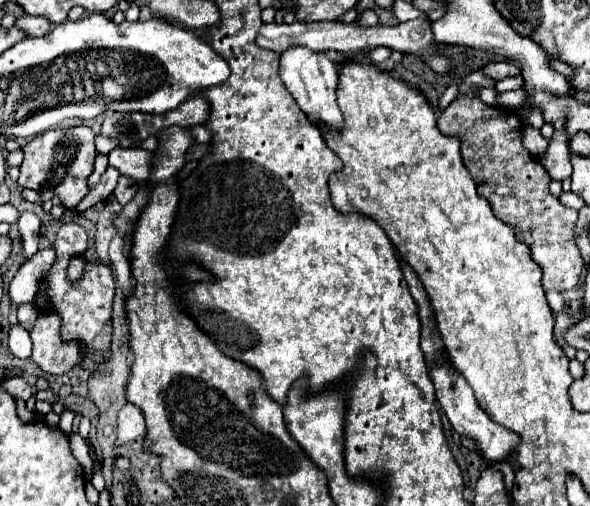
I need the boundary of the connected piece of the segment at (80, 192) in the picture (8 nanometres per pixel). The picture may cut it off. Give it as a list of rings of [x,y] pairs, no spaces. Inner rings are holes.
[[[88,126],[48,130],[32,138],[24,148],[24,162],[20,166],[18,184],[42,194],[44,200],[58,196],[66,208],[76,208],[76,204],[90,192],[88,178],[94,172],[94,132]]]

